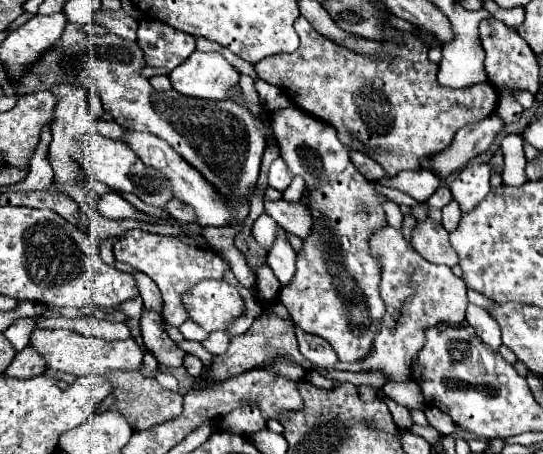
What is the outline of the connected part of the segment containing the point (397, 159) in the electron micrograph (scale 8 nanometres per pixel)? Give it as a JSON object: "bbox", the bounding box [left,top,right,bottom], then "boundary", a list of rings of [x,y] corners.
{"bbox":[255,17,497,177],"boundary":[[[299,17],[295,23],[295,31],[301,37],[301,45],[297,51],[289,55],[271,55],[255,65],[259,77],[271,85],[277,85],[285,93],[289,93],[291,101],[307,111],[313,117],[333,125],[339,131],[341,141],[361,141],[367,147],[367,155],[373,157],[389,177],[397,175],[403,169],[421,169],[419,159],[435,155],[443,151],[453,141],[457,129],[467,123],[477,123],[493,113],[497,107],[497,91],[491,83],[477,83],[473,87],[463,89],[447,89],[437,83],[437,65],[427,57],[427,45],[419,41],[415,35],[399,31],[401,45],[391,39],[383,39],[383,57],[361,55],[345,45],[333,43],[317,33],[305,17]]]}

